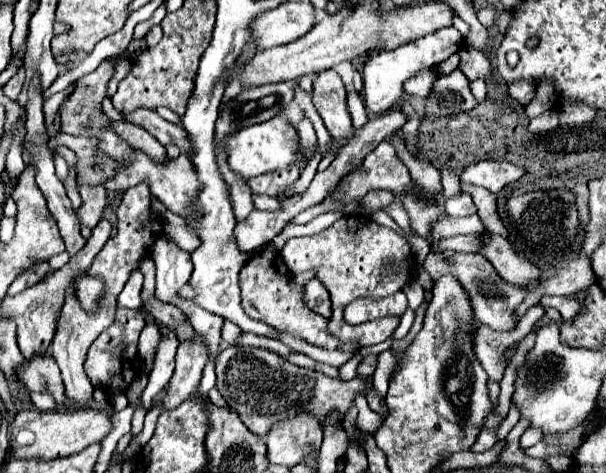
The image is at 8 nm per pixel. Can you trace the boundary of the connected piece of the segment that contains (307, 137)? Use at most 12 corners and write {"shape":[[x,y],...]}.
{"shape":[[302,118],[297,131],[310,159],[318,148],[316,132],[307,118]]}

